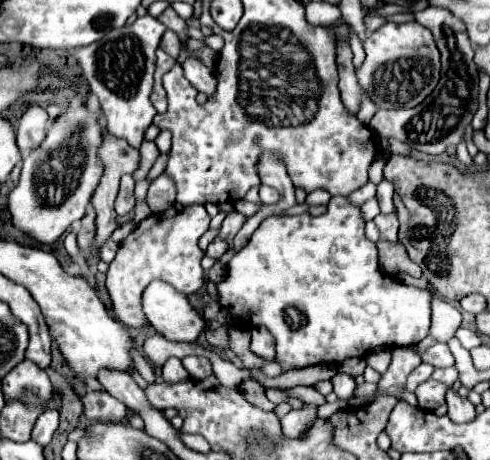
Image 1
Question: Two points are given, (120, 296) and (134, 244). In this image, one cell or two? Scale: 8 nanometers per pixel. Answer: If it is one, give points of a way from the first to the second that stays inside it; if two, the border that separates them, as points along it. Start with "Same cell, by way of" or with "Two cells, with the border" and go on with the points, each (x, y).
Same cell, by way of (121, 287)

